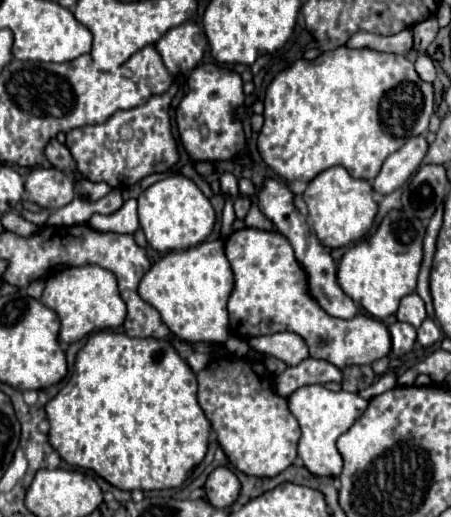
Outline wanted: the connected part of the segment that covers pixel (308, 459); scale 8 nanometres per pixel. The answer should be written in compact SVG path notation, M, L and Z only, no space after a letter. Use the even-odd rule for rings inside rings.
M310 384L298 388L298 392L292 392L288 396L288 408L302 430L298 442L298 458L314 476L338 476L342 472L342 458L336 450L336 440L338 436L348 432L354 426L354 422L362 416L362 412L368 408L368 400L352 392L332 392L322 384Z

